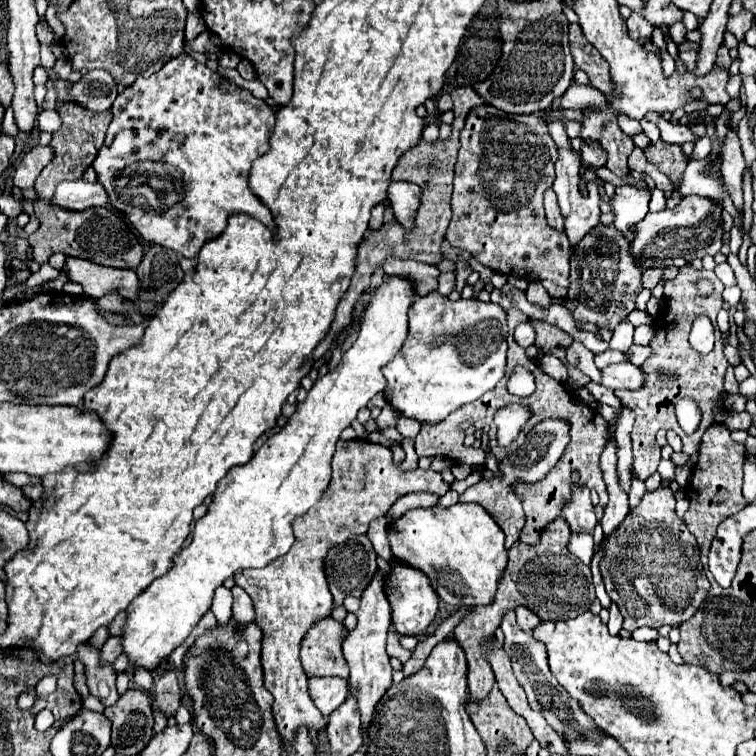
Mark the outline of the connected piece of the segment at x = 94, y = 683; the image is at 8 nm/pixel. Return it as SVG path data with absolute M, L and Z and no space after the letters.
M90 642L80 644L76 658L84 664L86 684L90 694L96 696L104 706L112 706L118 700L116 692L116 672L112 664L104 664L100 658L100 648L92 646Z

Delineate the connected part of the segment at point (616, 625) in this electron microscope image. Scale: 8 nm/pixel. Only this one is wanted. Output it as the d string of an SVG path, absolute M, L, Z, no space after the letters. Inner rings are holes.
M610 604L610 620L608 620L608 630L610 634L618 634L622 630L622 616L620 610L616 608L616 604Z

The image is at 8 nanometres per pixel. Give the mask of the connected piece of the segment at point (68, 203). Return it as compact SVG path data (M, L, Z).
M64 180L56 186L52 202L66 210L86 210L90 206L108 206L108 192L100 182Z

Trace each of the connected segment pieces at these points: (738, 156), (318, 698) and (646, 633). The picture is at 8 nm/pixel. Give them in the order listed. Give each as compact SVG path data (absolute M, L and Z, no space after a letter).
M730 132L724 142L724 156L722 156L722 176L726 182L726 188L734 200L734 206L742 210L742 172L746 168L740 142L736 132Z
M310 678L308 690L324 716L330 716L348 698L348 682L344 678Z
M641 627L632 632L632 638L637 641L657 641L659 638L658 631L650 627Z

